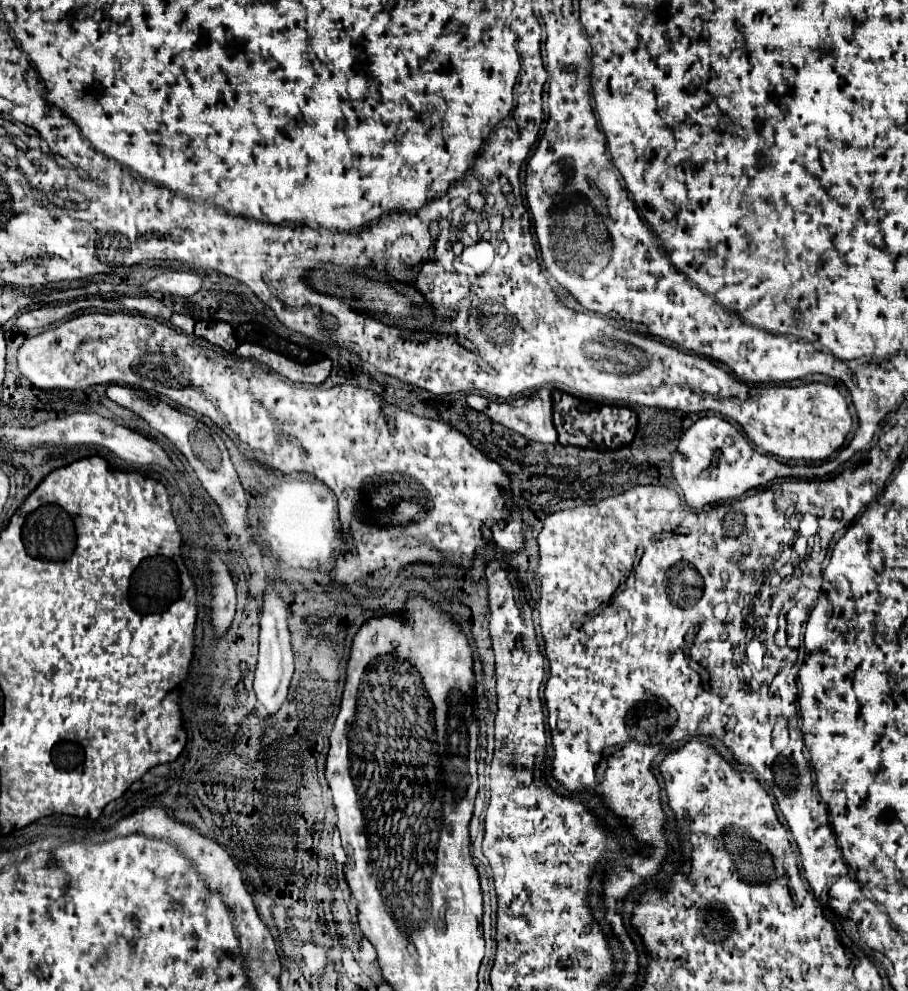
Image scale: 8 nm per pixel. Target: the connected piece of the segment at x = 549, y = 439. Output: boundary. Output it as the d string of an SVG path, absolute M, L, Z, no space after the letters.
M539 389L531 397L521 397L515 401L491 401L483 395L467 395L467 405L477 411L483 411L493 421L505 425L507 429L519 431L527 439L533 439L539 443L555 443L557 441L557 431L553 427L553 399L551 399L549 389Z

